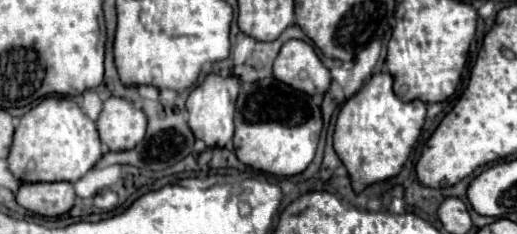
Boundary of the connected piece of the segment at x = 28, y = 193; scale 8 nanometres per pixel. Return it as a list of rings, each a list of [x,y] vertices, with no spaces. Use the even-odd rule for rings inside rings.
[[[54,181],[54,183],[20,183],[16,191],[16,201],[24,209],[46,215],[46,217],[56,217],[74,205],[74,187],[72,183],[66,181]]]

